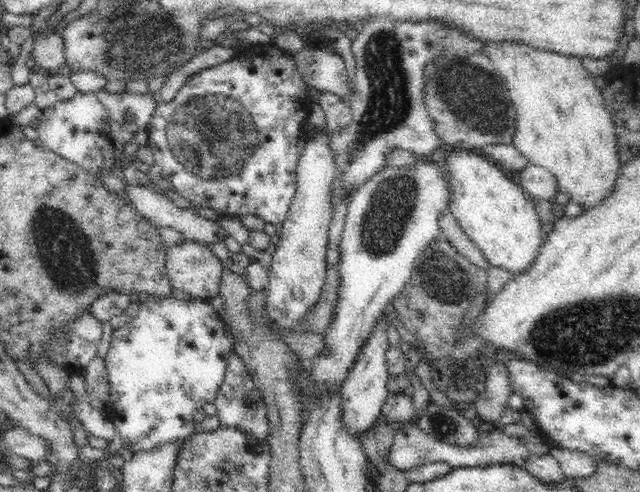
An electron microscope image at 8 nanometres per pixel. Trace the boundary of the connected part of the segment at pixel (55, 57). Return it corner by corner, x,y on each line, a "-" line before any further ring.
44,30
34,38
35,43
31,55
36,64
55,73
65,64
65,51
61,33
58,30

